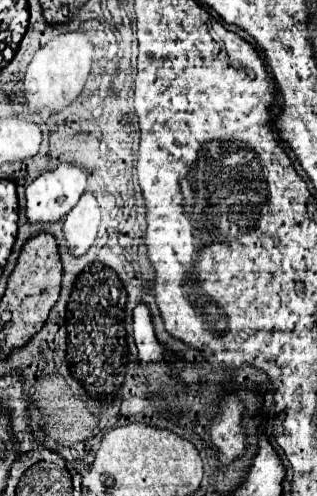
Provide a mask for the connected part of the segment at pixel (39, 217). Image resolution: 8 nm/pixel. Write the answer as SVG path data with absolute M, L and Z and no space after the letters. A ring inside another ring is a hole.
M63 162L55 170L41 174L27 186L27 218L29 222L51 222L67 216L67 210L75 206L79 196L85 190L87 170L75 162Z

